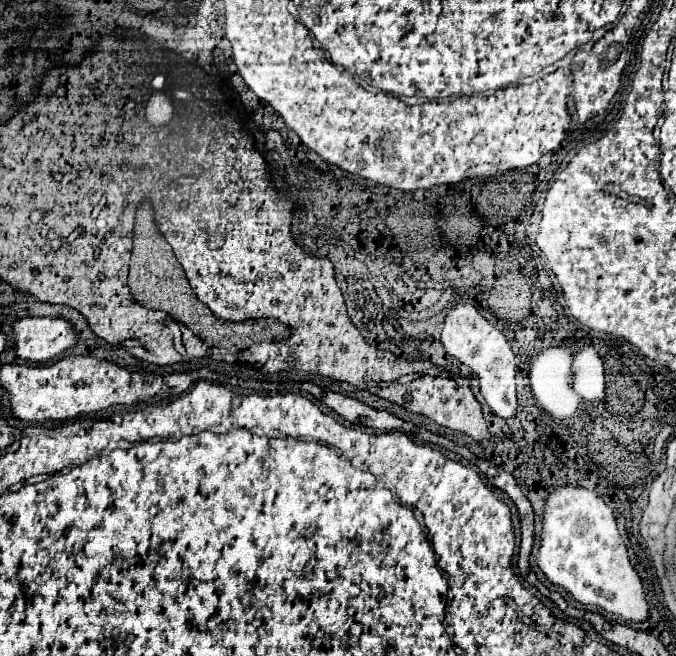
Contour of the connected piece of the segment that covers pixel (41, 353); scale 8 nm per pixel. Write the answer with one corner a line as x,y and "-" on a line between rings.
25,317
13,325
13,331
17,355
37,363
65,353
79,341
75,325
63,317

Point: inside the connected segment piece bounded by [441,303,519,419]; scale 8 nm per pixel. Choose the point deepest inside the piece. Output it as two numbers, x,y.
467,335

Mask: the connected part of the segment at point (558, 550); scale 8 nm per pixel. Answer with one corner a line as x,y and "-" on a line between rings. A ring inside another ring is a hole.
561,487
549,493
543,513
537,563
547,579
567,589
579,603
597,605
633,623
649,619
649,603
641,577
629,563
613,511
605,501
583,487

